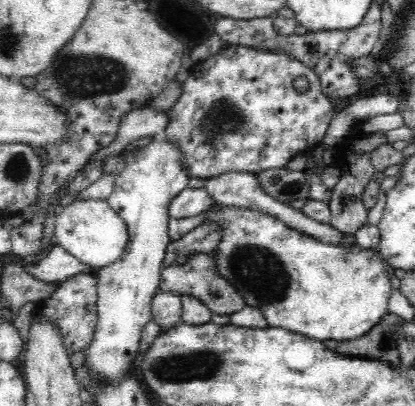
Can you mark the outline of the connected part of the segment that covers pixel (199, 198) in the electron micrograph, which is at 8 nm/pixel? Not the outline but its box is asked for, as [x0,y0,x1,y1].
[169,187,215,219]

